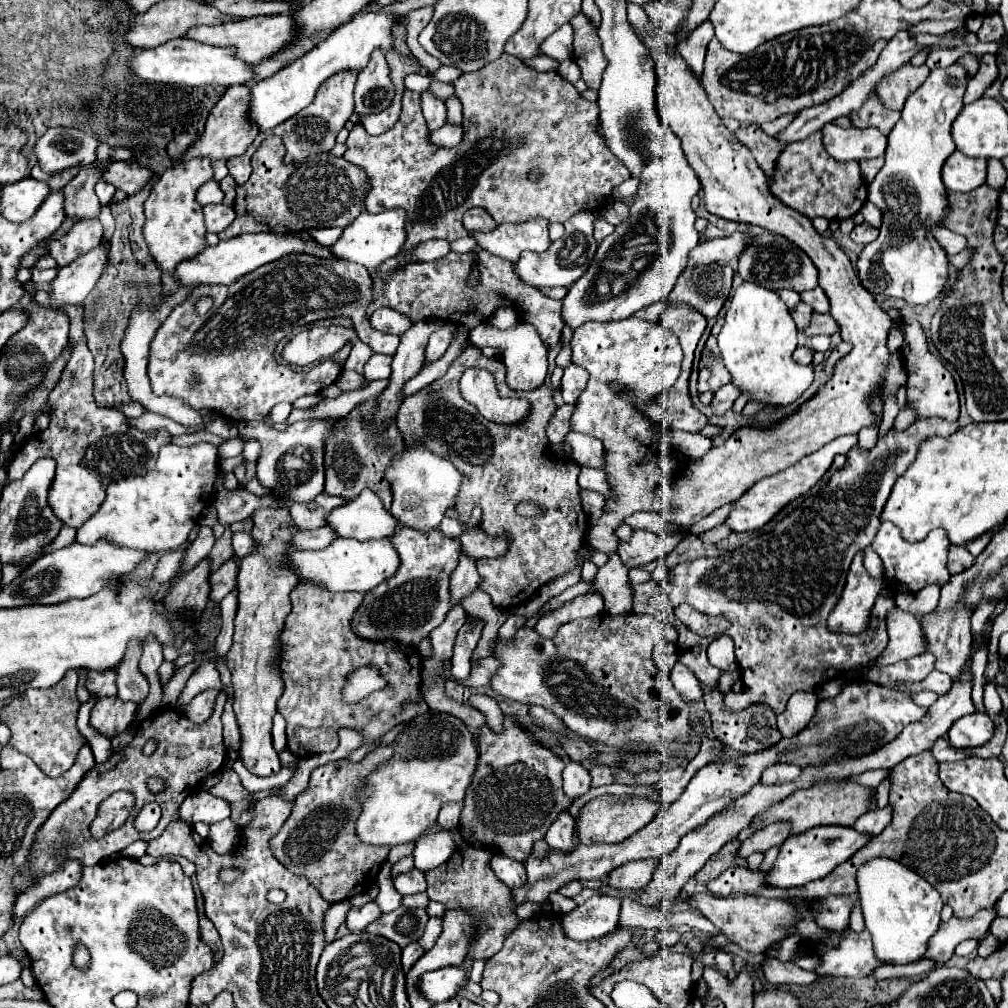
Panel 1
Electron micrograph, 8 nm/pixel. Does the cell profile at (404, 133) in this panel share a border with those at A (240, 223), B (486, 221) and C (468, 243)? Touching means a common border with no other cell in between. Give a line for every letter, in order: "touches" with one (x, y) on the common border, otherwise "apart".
A: touches (365, 174)
B: touches (480, 207)
C: touches (458, 238)

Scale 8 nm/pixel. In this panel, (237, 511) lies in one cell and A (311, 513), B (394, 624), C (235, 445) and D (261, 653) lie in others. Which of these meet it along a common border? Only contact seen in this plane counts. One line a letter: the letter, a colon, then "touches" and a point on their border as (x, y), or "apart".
A: apart
B: apart
C: apart
D: touches (259, 510)

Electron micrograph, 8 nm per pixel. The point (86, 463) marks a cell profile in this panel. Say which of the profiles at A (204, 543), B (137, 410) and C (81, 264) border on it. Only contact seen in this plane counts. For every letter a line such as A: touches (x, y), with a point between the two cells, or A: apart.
A: apart
B: touches (122, 412)
C: touches (69, 304)

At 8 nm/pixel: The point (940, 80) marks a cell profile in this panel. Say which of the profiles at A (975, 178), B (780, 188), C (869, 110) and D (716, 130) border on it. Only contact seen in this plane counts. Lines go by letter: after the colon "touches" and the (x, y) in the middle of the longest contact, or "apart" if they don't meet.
A: touches (941, 171)
B: touches (867, 191)
C: touches (894, 124)
D: touches (861, 283)

